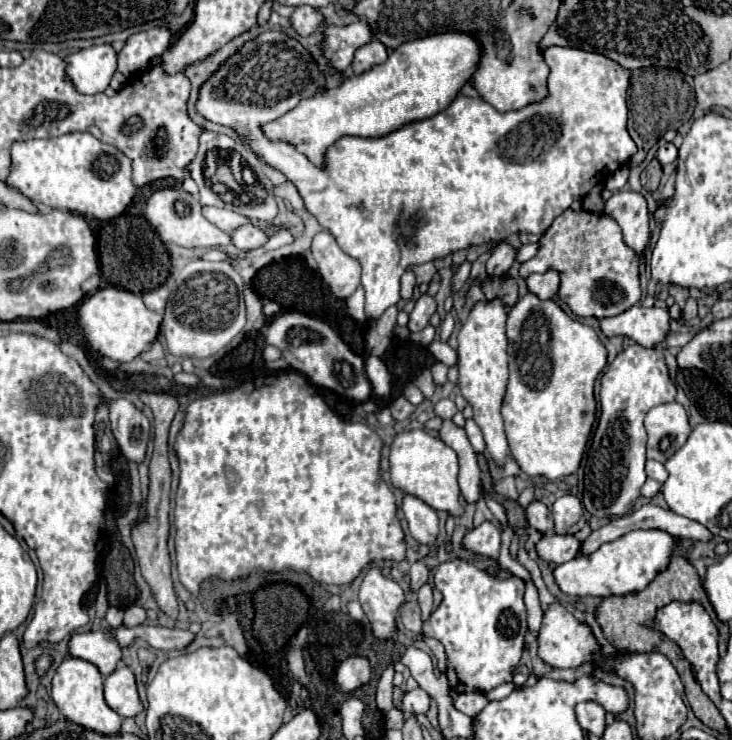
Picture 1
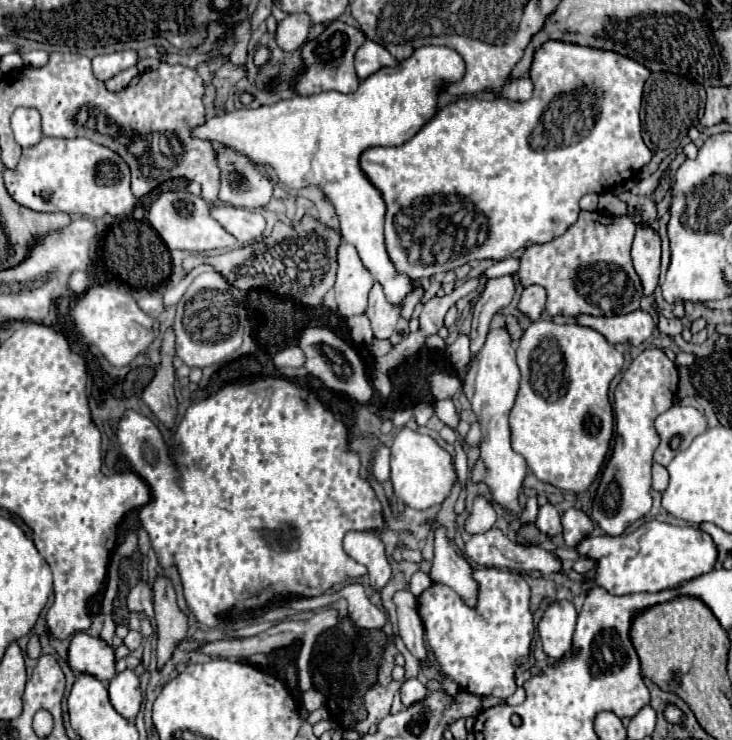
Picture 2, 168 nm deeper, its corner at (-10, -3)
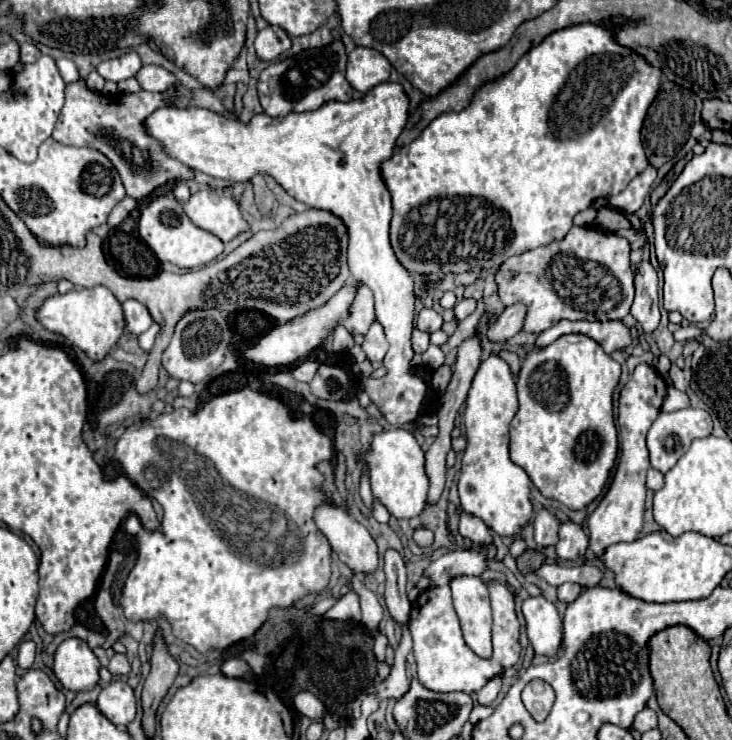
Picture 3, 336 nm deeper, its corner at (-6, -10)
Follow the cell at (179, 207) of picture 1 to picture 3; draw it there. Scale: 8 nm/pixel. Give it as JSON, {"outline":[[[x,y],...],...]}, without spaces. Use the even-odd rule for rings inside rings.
{"outline":[[[159,196],[141,212],[139,236],[149,244],[149,248],[161,262],[171,262],[181,268],[197,268],[213,262],[217,256],[223,254],[225,248],[225,244],[217,236],[195,226],[185,214],[183,204],[177,202],[173,196]]]}

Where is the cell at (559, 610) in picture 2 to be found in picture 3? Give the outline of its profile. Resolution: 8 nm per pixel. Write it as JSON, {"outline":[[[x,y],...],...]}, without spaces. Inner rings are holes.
{"outline":[[[543,596],[529,598],[523,602],[523,616],[535,654],[555,656],[563,644],[563,618],[557,606]]]}

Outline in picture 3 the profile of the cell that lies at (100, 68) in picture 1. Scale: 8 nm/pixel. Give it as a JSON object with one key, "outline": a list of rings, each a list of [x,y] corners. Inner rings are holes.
{"outline":[[[129,52],[121,58],[111,58],[107,62],[101,62],[97,66],[97,72],[105,78],[105,80],[113,80],[113,82],[121,82],[127,80],[131,76],[137,74],[137,70],[141,68],[141,58],[137,52]]]}

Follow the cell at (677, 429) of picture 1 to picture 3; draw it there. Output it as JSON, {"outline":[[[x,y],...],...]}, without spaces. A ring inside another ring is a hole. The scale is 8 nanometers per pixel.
{"outline":[[[683,408],[677,412],[661,412],[657,416],[657,420],[653,422],[649,434],[647,434],[647,448],[651,454],[651,466],[663,474],[667,474],[677,460],[687,452],[689,444],[695,438],[705,438],[709,436],[713,430],[713,422],[711,416],[705,410],[697,410],[697,408]]]}

